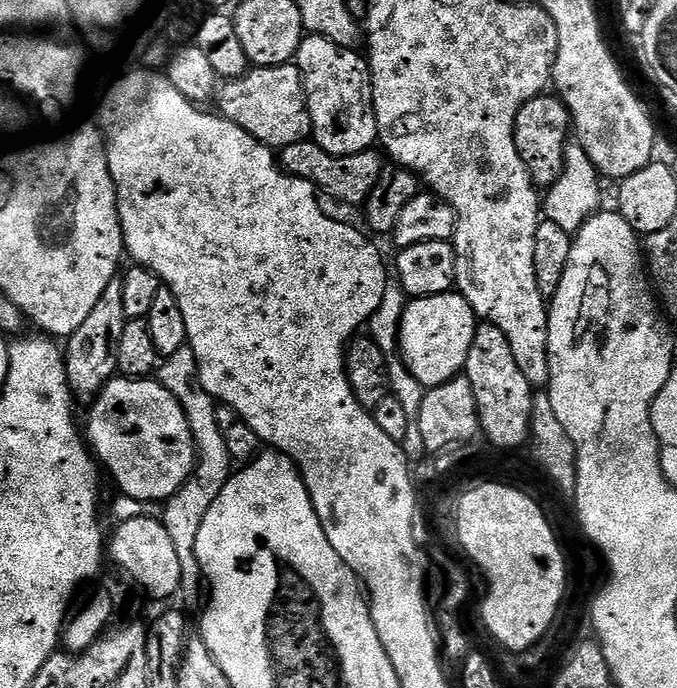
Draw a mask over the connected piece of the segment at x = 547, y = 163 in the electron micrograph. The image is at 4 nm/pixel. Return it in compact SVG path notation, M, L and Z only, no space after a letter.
M541 94L535 96L522 110L514 126L514 138L518 146L518 154L522 154L522 162L526 162L526 170L530 174L537 189L547 190L558 182L564 172L564 159L568 153L570 133L574 125L568 107L559 95Z

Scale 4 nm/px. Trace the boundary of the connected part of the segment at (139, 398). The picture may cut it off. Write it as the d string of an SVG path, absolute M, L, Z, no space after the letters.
M114 379L98 393L94 403L96 405L88 416L86 440L95 459L112 471L112 476L116 479L117 486L121 488L119 491L123 495L141 502L149 502L148 500L167 502L175 492L183 488L192 473L196 471L198 463L196 443L192 437L190 422L186 422L186 414L178 398L174 398L174 394L170 394L170 390L166 390L159 379Z

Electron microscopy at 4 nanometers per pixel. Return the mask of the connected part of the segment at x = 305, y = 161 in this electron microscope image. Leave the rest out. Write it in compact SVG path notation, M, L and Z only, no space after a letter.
M315 142L286 146L278 156L279 163L288 175L310 182L325 197L333 196L344 204L360 204L360 206L367 205L380 187L381 179L386 172L383 159L385 160L385 157L376 150L353 156L335 156L322 150Z

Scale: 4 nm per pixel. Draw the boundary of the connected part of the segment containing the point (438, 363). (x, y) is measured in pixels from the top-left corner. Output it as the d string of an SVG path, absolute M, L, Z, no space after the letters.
M453 290L437 296L422 296L407 305L400 327L400 355L425 390L437 388L463 373L478 317L465 296Z

